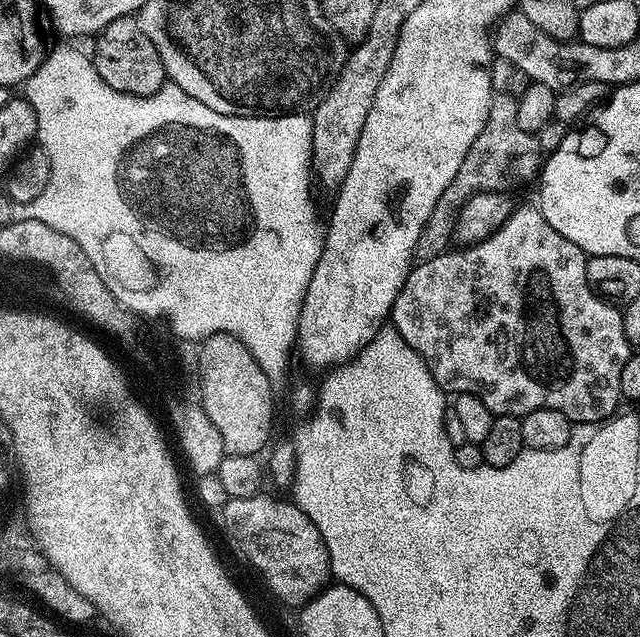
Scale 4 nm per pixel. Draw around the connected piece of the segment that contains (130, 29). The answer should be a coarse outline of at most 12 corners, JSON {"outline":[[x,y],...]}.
{"outline":[[134,17],[99,31],[93,61],[117,92],[147,96],[168,81]]}

